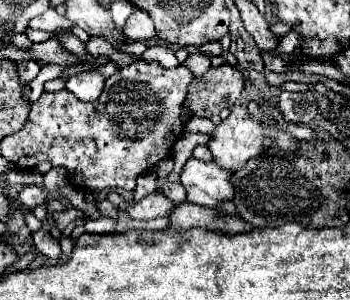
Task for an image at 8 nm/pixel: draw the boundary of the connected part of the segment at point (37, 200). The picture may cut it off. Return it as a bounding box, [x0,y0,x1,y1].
[19,186,47,210]

